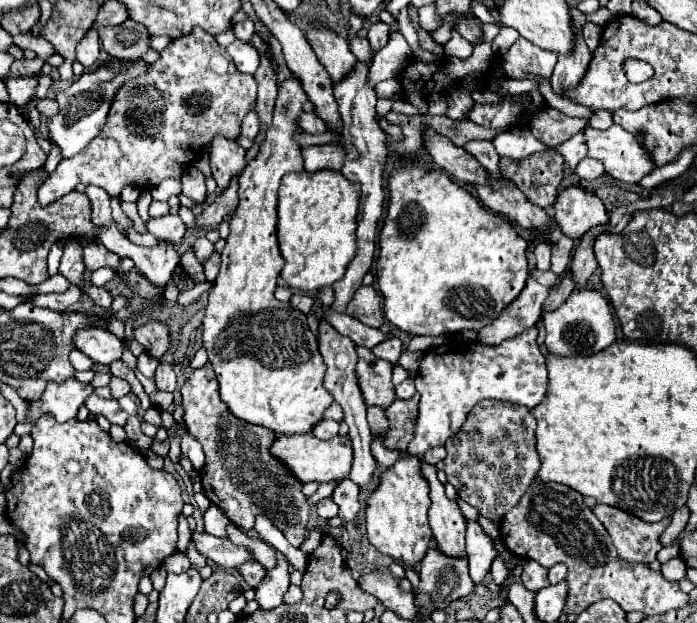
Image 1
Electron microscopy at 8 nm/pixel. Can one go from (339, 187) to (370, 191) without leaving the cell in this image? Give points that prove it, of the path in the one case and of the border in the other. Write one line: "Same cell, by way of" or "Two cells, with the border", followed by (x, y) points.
Two cells, with the border (347, 269), (347, 266), (356, 254), (357, 212), (360, 200), (360, 187), (356, 184), (351, 184), (347, 177), (341, 174), (341, 171)

